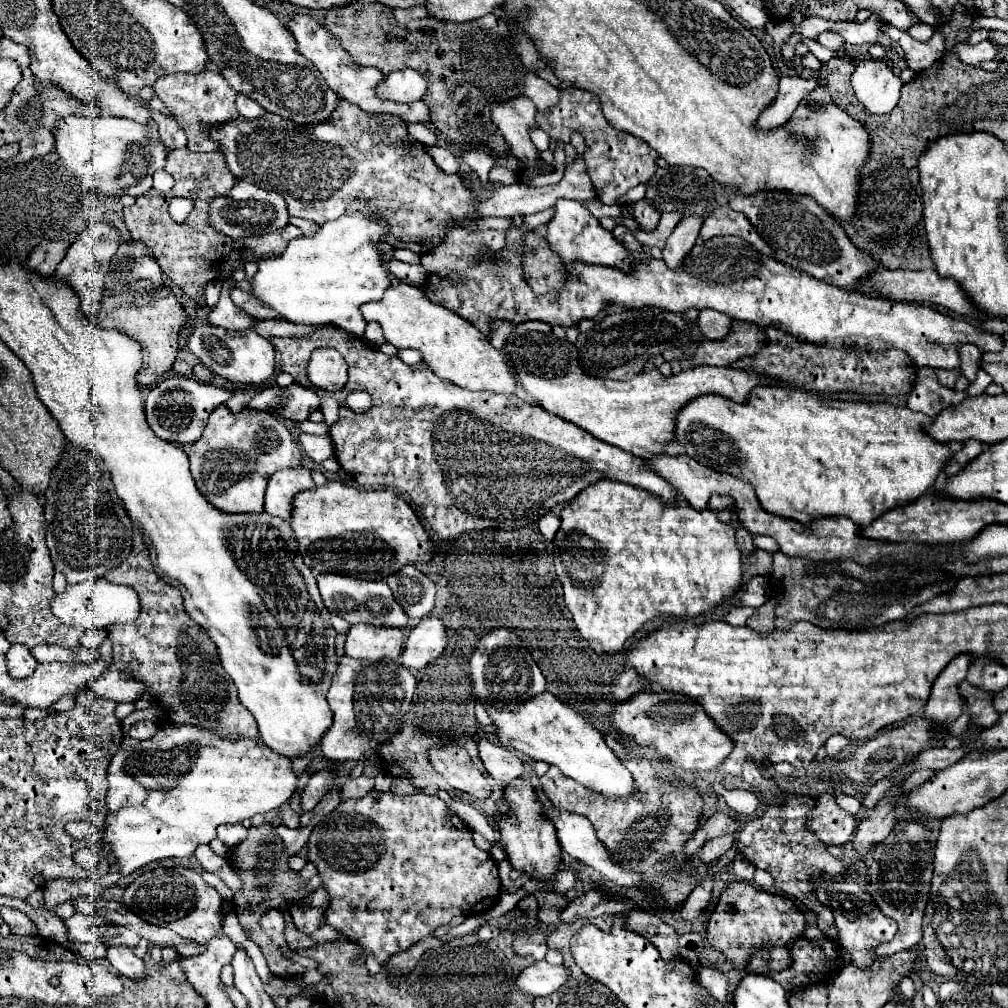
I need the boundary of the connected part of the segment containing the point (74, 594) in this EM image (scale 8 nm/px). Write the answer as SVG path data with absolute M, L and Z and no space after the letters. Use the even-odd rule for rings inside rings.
M96 578L82 584L70 584L66 592L56 594L56 598L52 600L52 612L68 626L80 626L84 630L108 628L112 624L136 620L140 614L140 602L130 586L120 586L104 578Z

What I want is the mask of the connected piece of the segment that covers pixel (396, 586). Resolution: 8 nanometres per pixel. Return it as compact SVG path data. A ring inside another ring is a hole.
M408 566L402 572L392 574L388 578L388 586L410 618L420 620L432 612L436 588L416 566Z

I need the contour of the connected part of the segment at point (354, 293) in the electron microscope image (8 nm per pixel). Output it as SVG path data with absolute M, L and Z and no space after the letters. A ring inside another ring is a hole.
M352 214L352 216L326 222L318 234L294 238L282 256L260 258L250 294L266 302L270 308L282 314L288 322L314 324L314 326L334 324L334 326L340 326L342 330L348 330L354 336L362 336L366 320L360 314L360 306L372 300L380 300L384 296L384 290L392 286L390 272L382 268L384 260L382 260L380 244L384 242L386 234L390 234L390 228L380 214L378 216Z

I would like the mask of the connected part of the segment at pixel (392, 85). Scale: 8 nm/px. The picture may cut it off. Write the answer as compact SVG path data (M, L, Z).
M396 70L378 86L378 96L394 102L414 102L424 96L426 86L426 78L416 70Z

